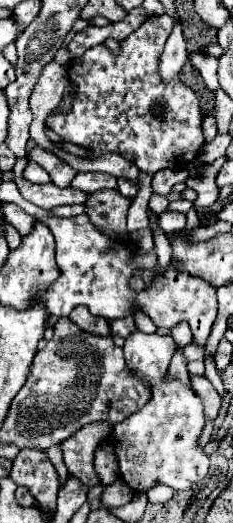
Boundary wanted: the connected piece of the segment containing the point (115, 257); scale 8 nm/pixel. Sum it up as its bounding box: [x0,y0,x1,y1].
[17,197,217,361]

